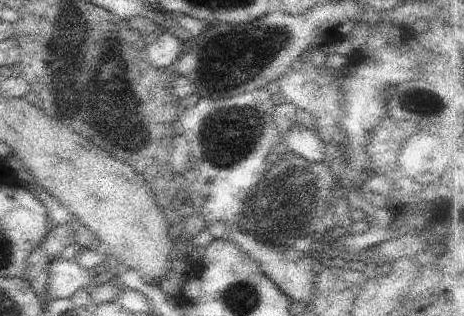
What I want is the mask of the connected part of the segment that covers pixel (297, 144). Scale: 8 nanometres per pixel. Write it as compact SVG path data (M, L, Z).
M294 123L294 127L288 131L286 139L288 151L294 151L294 153L306 157L308 161L326 160L326 141L322 139L317 129L309 129L304 125Z

